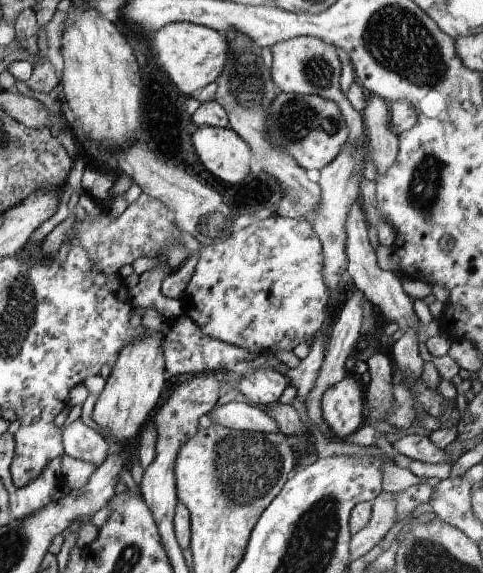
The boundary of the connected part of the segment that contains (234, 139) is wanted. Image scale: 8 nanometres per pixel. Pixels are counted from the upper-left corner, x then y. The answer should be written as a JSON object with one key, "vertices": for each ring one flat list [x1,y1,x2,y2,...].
{"vertices":[[201,126,192,142,201,163,219,179,239,183,249,175,252,151,245,140,230,127]]}

